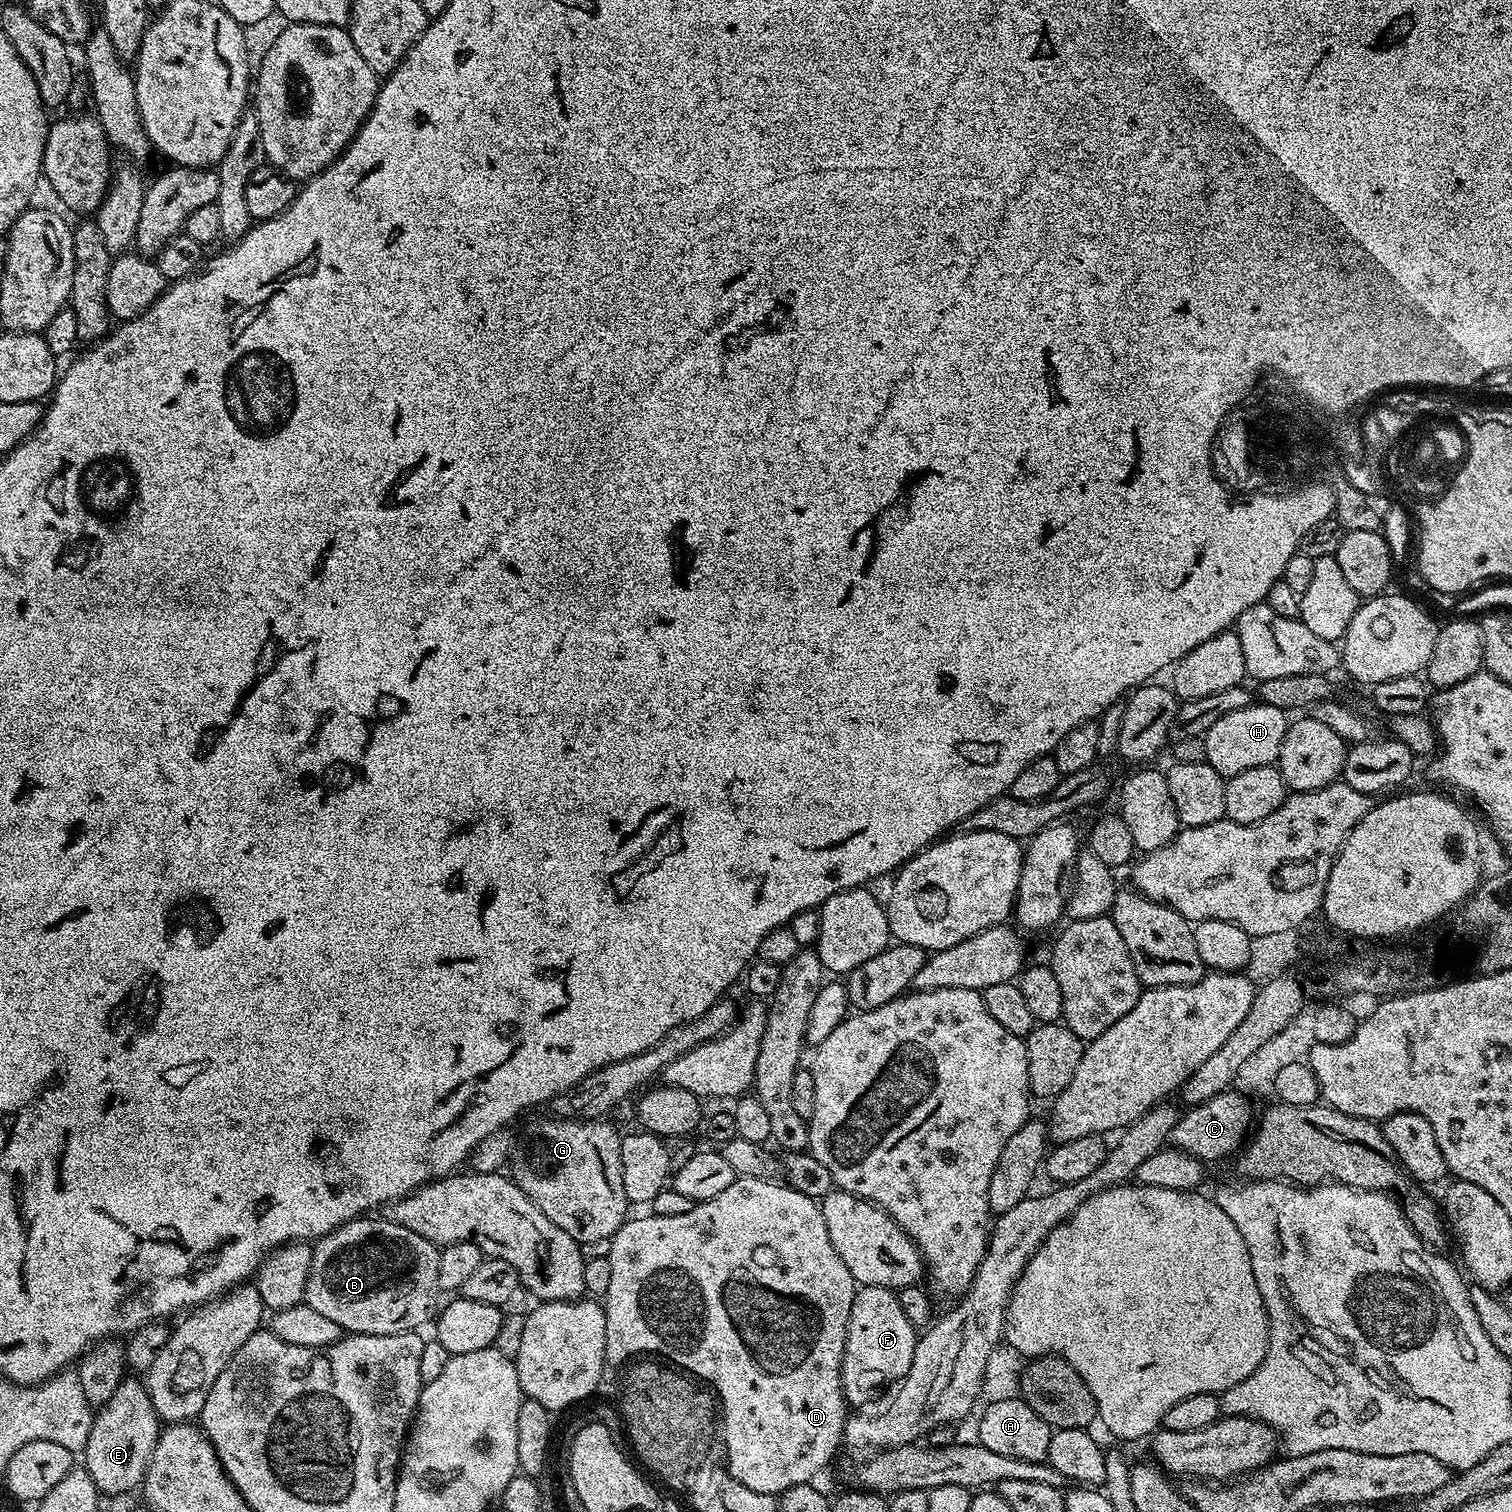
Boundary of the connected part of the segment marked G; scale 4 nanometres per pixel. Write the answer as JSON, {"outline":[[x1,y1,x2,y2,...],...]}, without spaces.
{"outline":[[551,1118,552,1120,540,1120,532,1128,532,1164,520,1164,514,1173,516,1185,520,1187,526,1194,526,1198,530,1198,530,1202,534,1202,534,1206,538,1206,538,1210,542,1210,542,1214,546,1214,546,1218,550,1218,550,1222,554,1222,554,1226,558,1226,558,1230,566,1230,566,1234,570,1234,570,1238,574,1238,576,1243,583,1246,585,1244,593,1244,599,1240,611,1240,613,1234,624,1225,628,1216,628,1199,626,1198,626,1190,622,1190,622,1150,620,1142,621,1133,616,1133,616,1128,612,1124,607,1124,604,1118]]}

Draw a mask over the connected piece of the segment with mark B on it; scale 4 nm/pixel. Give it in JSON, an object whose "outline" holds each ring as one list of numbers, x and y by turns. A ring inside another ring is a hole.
{"outline":[[361,1218,351,1220,342,1226,338,1226,330,1234,321,1236,319,1240,312,1244,312,1261,310,1262,310,1274,306,1278,306,1290,304,1291,304,1303,310,1306,310,1310,318,1310,325,1318,330,1318,330,1322,338,1322,341,1330,348,1334,359,1334,369,1336,370,1334,402,1334,403,1332,415,1332,423,1329,423,1324,433,1319,437,1311,438,1303,436,1299,442,1296,438,1286,438,1258,440,1248,431,1244,422,1234,406,1230,406,1226,398,1226,390,1218,384,1220,368,1220,372,1218]]}

